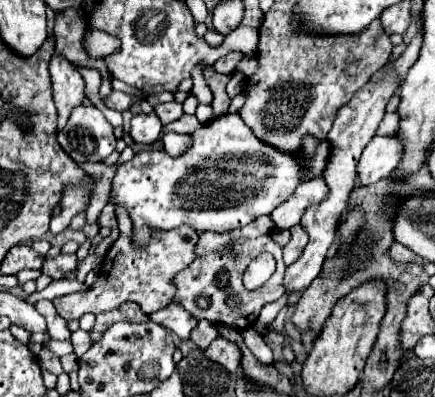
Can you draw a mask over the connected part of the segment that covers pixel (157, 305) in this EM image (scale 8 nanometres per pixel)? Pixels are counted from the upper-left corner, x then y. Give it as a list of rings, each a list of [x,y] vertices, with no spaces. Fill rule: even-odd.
[[[120,215],[118,227],[120,227],[120,237],[108,251],[106,261],[98,271],[96,283],[86,293],[78,291],[54,299],[54,307],[62,319],[66,321],[80,319],[84,313],[98,315],[104,311],[118,309],[126,301],[136,301],[144,313],[152,315],[168,307],[172,299],[172,277],[196,259],[194,247],[198,233],[192,231],[192,227],[178,227],[166,233],[160,231],[160,235],[152,239],[152,247],[148,247],[148,251],[136,251],[136,247],[132,247],[128,239],[128,231],[132,231],[132,223],[128,223],[128,215]]]

